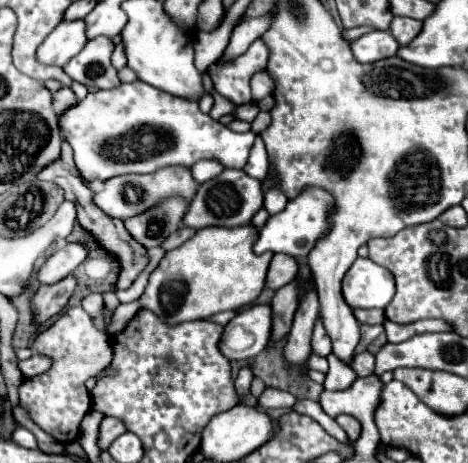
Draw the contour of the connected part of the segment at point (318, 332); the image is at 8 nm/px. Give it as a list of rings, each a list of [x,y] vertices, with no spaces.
[[[318,319],[316,321],[316,327],[314,327],[314,335],[312,335],[312,349],[316,355],[320,357],[328,357],[330,351],[332,351],[332,345],[330,345],[330,337],[322,325],[322,321]]]

